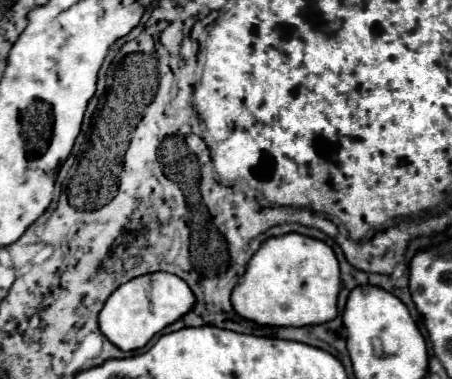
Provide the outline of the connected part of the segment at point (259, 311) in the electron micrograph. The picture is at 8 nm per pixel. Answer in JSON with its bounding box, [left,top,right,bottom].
[232,232,340,326]

